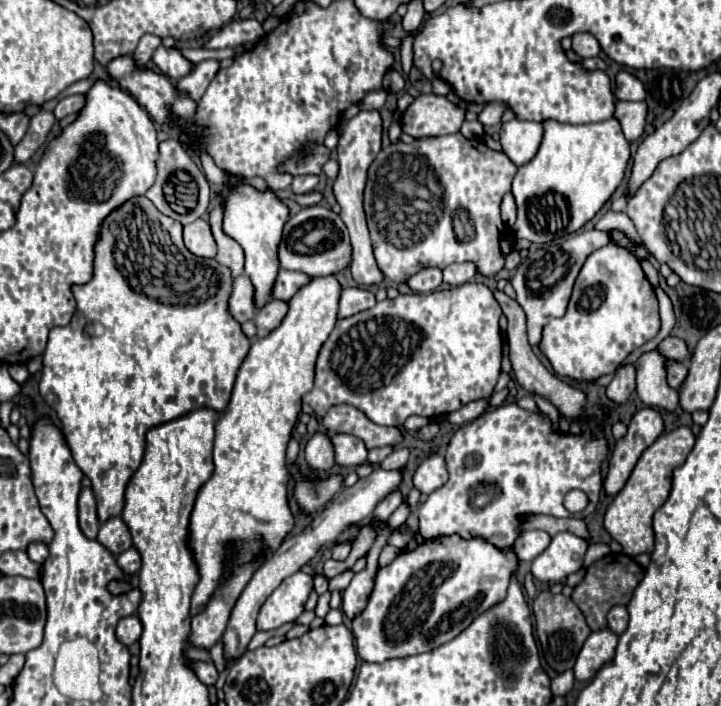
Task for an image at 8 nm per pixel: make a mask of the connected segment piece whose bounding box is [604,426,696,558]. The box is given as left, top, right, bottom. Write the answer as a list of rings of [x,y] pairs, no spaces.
[[[680,426],[672,432],[662,434],[650,448],[644,450],[636,468],[632,470],[624,488],[614,496],[606,514],[604,514],[604,528],[608,534],[622,544],[624,554],[634,558],[644,552],[654,550],[654,530],[652,530],[652,516],[654,512],[666,502],[670,488],[672,488],[672,470],[682,466],[688,452],[694,448],[694,434],[690,428]]]

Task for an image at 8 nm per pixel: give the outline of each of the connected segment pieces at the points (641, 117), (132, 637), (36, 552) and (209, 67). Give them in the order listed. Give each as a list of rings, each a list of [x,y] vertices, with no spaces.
[[[616,102],[614,118],[622,124],[624,136],[628,142],[634,142],[642,136],[646,124],[646,102]]]
[[[128,616],[128,618],[122,618],[116,626],[116,638],[130,646],[134,644],[136,640],[140,640],[140,634],[142,634],[142,622],[138,616]]]
[[[32,542],[32,544],[28,544],[26,554],[28,554],[28,558],[30,558],[32,562],[42,564],[42,562],[48,558],[48,546],[46,546],[44,542]]]
[[[204,60],[198,66],[194,66],[190,70],[188,76],[178,80],[178,92],[190,96],[194,102],[198,102],[202,98],[202,94],[206,92],[208,84],[212,82],[212,78],[216,76],[220,64],[216,60]]]

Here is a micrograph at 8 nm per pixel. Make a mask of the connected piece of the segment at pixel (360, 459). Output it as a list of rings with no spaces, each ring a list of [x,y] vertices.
[[[334,434],[330,436],[330,442],[334,446],[336,464],[348,468],[348,466],[360,466],[366,462],[368,450],[360,438],[354,438],[350,434]]]

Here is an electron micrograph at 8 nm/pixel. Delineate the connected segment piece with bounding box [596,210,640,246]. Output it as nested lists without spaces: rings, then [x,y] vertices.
[[[608,210],[600,222],[596,224],[598,230],[620,230],[628,236],[628,240],[634,244],[634,246],[640,246],[640,236],[634,228],[634,224],[630,222],[630,218],[624,214],[624,212],[614,212],[614,210]]]

